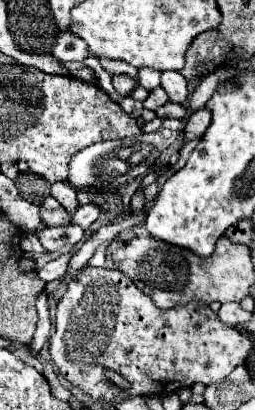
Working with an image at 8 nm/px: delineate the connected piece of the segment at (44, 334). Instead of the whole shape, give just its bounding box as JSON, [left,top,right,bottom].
[29,291,51,355]

